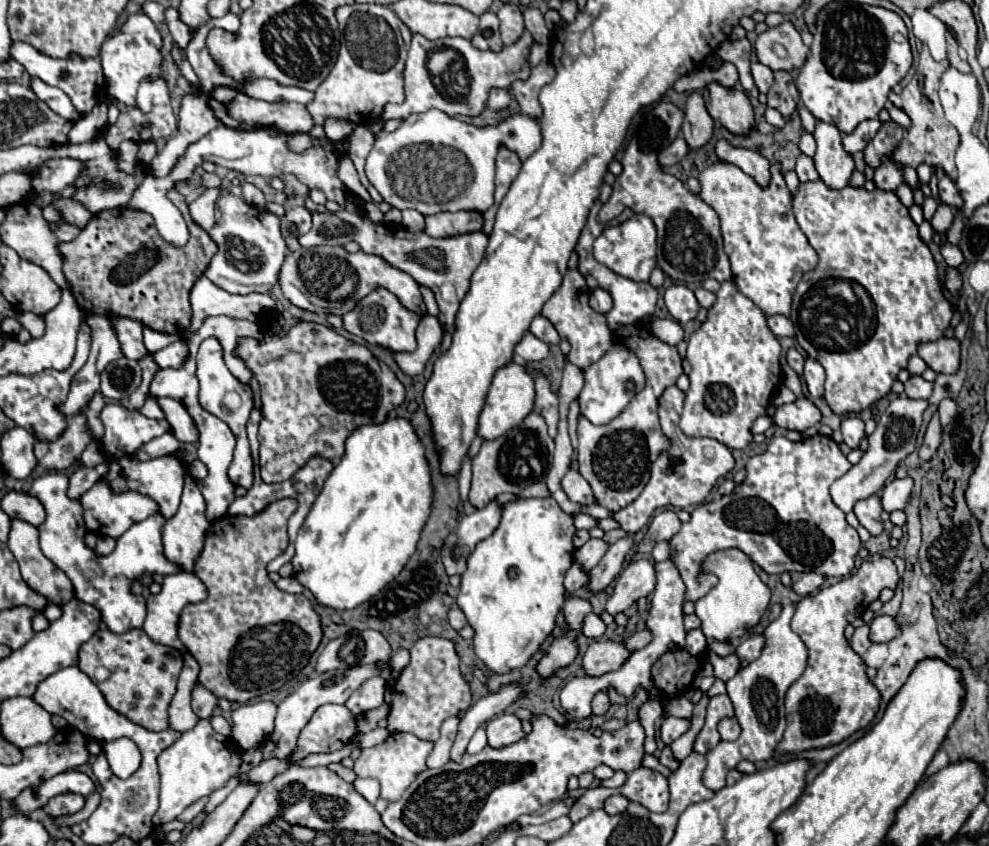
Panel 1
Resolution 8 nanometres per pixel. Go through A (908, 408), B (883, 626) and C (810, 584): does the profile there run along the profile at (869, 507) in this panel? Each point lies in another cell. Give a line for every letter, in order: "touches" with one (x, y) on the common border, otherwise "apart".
A: touches (864, 499)
B: apart
C: apart

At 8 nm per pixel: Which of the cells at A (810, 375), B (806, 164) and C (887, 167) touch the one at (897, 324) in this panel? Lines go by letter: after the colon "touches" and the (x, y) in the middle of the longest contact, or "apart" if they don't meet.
A: touches (823, 369)
B: touches (810, 181)
C: touches (885, 190)

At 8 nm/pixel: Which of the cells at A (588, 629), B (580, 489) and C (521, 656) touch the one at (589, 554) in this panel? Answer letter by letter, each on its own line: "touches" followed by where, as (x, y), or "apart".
A: apart
B: apart
C: touches (572, 557)

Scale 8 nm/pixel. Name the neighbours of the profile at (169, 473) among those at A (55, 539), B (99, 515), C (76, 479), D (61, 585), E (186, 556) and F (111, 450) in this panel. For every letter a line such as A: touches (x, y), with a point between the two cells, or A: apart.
A: touches (162, 515)
B: touches (135, 491)
C: touches (108, 470)
D: apart
E: touches (180, 499)
F: touches (121, 457)

